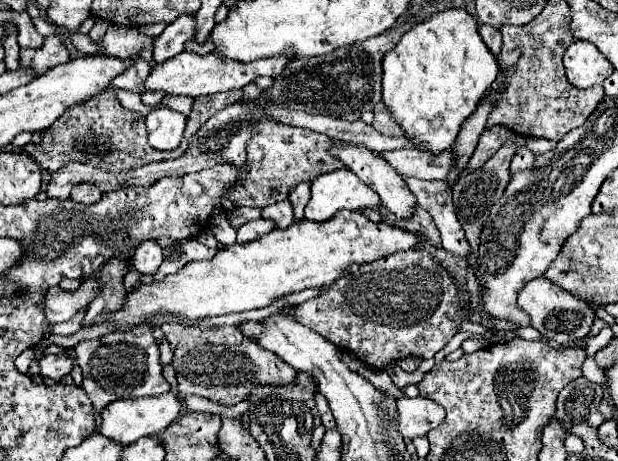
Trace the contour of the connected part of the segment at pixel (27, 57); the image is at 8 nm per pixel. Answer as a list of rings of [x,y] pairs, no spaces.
[[[56,35],[54,39],[52,37],[44,39],[44,45],[40,49],[20,49],[20,67],[38,69],[40,75],[68,61],[70,61],[70,53]]]

